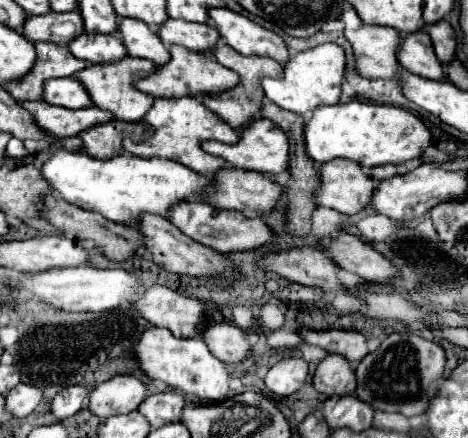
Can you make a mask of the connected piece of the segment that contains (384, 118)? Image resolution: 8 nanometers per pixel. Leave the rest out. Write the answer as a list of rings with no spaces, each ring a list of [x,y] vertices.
[[[351,101],[345,105],[327,105],[315,109],[313,117],[305,125],[305,145],[315,163],[327,163],[343,157],[369,169],[387,163],[421,159],[425,149],[433,145],[433,135],[429,127],[407,109]]]

